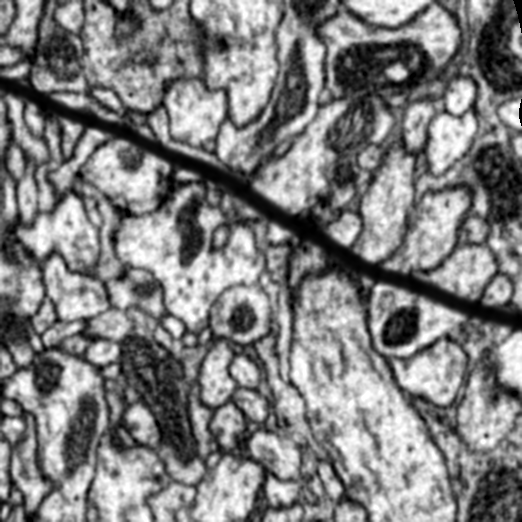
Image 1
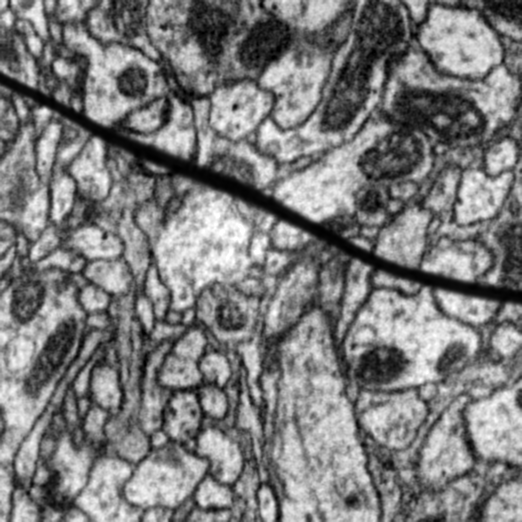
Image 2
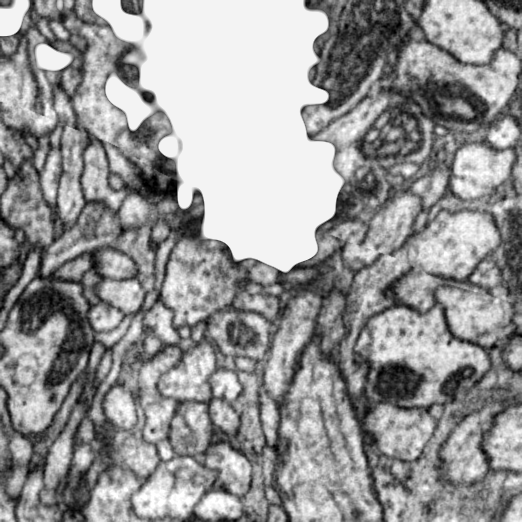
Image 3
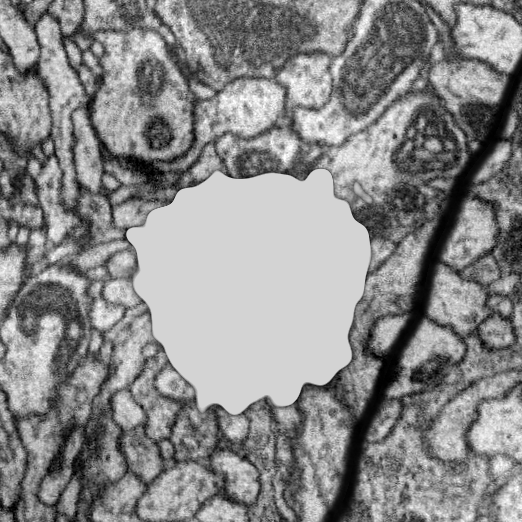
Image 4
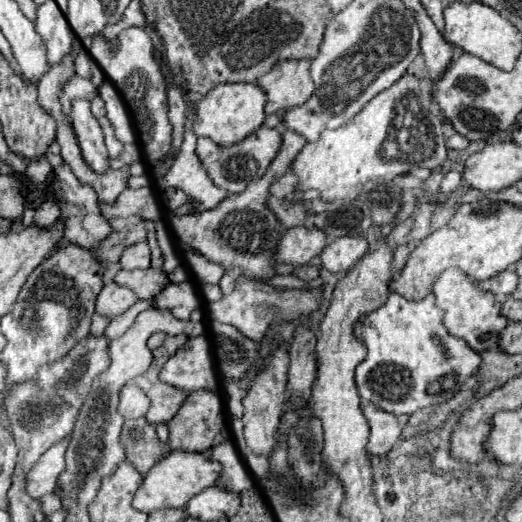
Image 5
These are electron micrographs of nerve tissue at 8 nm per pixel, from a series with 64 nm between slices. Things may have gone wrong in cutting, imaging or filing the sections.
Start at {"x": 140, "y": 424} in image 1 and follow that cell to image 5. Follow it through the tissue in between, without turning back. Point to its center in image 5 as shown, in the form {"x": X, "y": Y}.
{"x": 134, "y": 404}

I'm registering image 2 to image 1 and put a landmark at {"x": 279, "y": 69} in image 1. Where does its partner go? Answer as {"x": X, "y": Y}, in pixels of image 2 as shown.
{"x": 332, "y": 83}

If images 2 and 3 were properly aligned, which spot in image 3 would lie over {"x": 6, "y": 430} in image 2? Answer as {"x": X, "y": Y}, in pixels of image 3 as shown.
{"x": 14, "y": 442}

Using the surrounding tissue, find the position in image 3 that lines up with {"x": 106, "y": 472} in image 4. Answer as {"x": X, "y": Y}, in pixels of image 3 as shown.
{"x": 104, "y": 470}

